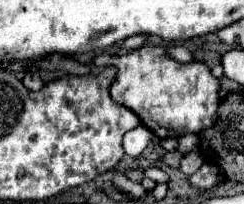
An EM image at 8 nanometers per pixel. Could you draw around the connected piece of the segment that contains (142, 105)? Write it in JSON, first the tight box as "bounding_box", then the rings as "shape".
{"bounding_box":[111,45,219,139],"shape":[[[155,45],[115,57],[113,65],[119,73],[111,87],[111,97],[129,107],[159,139],[199,133],[213,127],[219,107],[219,81],[211,75],[205,63],[179,63],[169,57],[163,47]]]}

